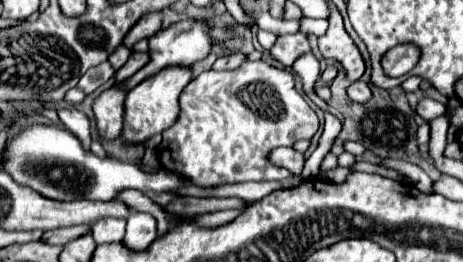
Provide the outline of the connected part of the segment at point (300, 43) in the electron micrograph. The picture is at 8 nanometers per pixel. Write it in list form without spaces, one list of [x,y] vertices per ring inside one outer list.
[[[304,32],[280,36],[278,42],[274,44],[274,48],[270,50],[270,54],[278,62],[282,62],[286,68],[292,68],[296,58],[300,58],[302,54],[308,54],[308,52],[310,52],[310,44],[308,44],[308,38]]]

